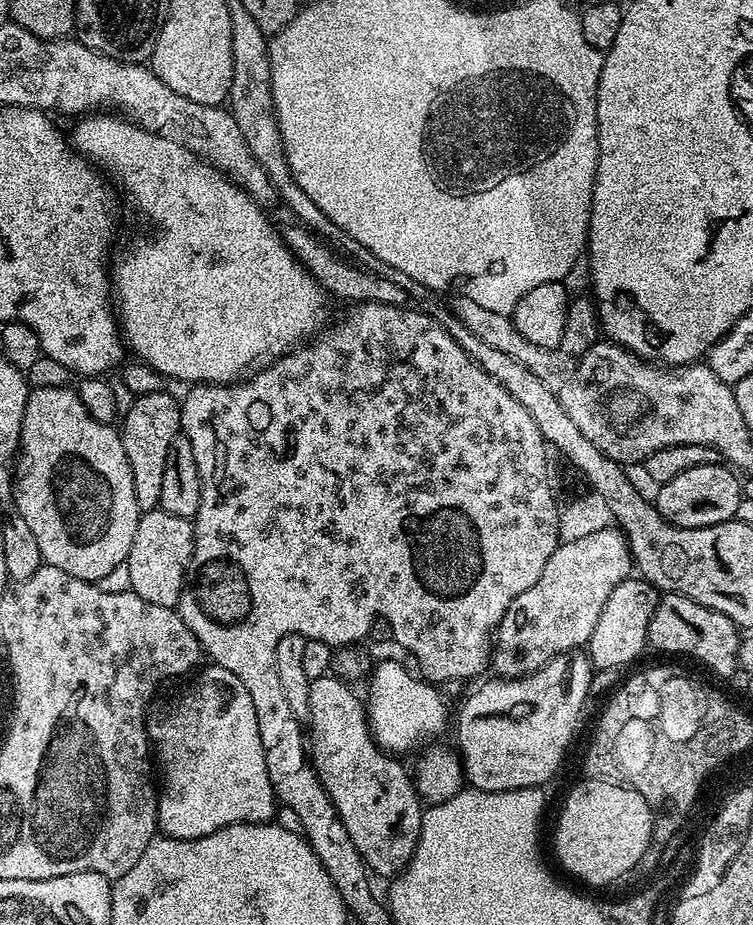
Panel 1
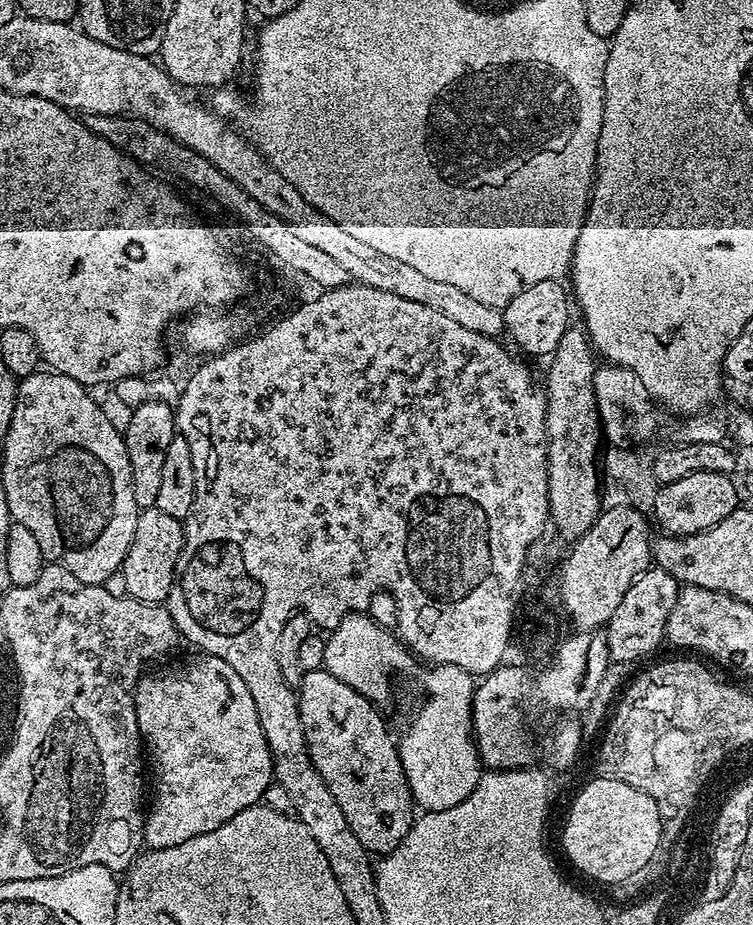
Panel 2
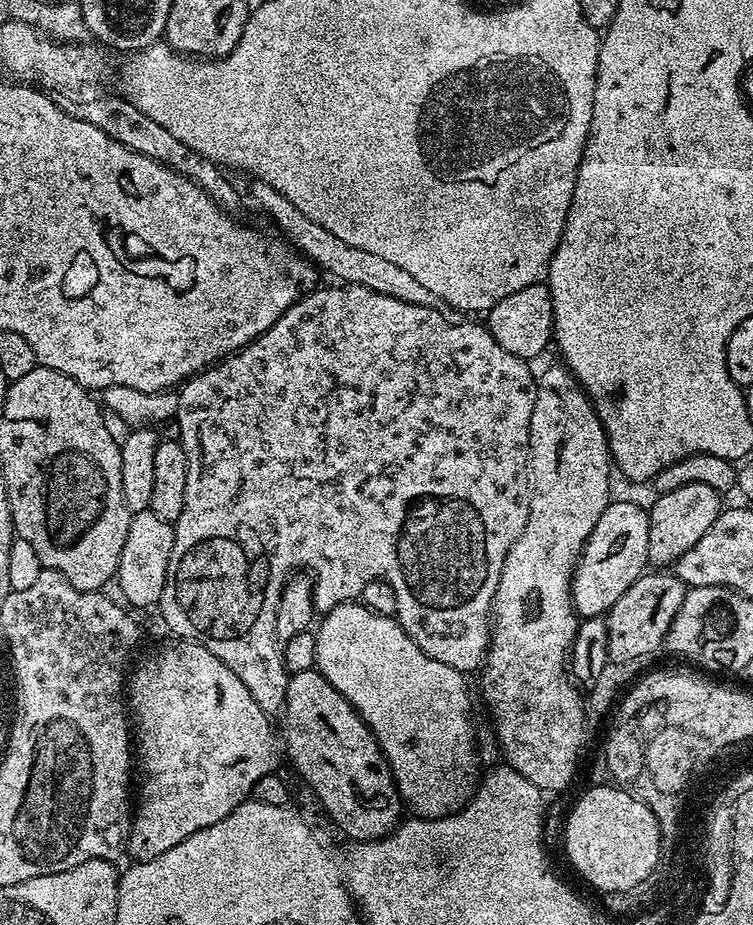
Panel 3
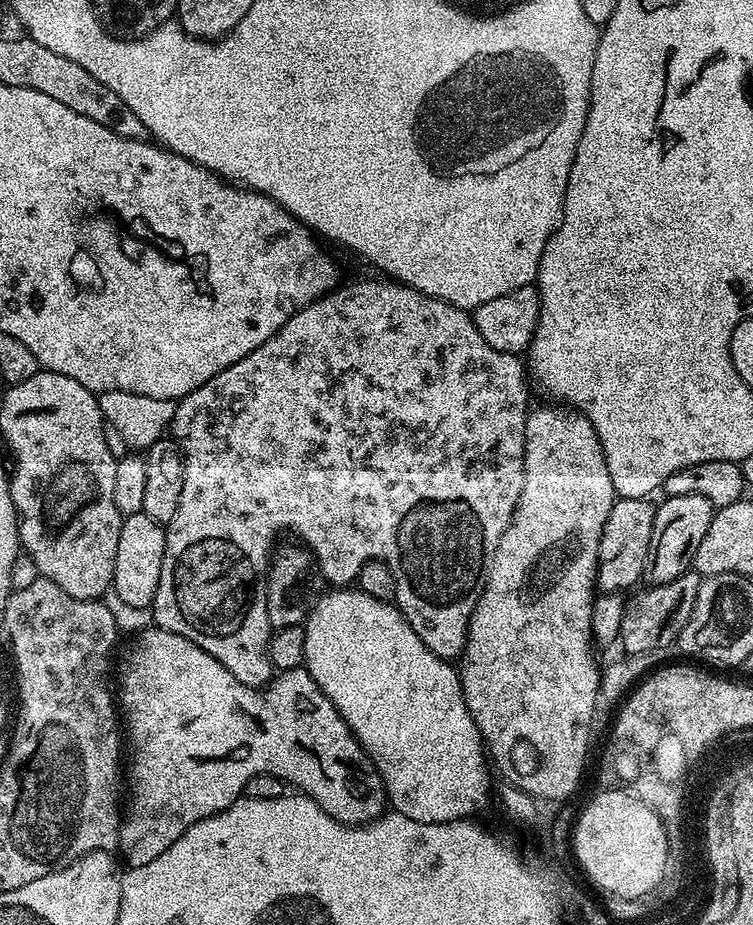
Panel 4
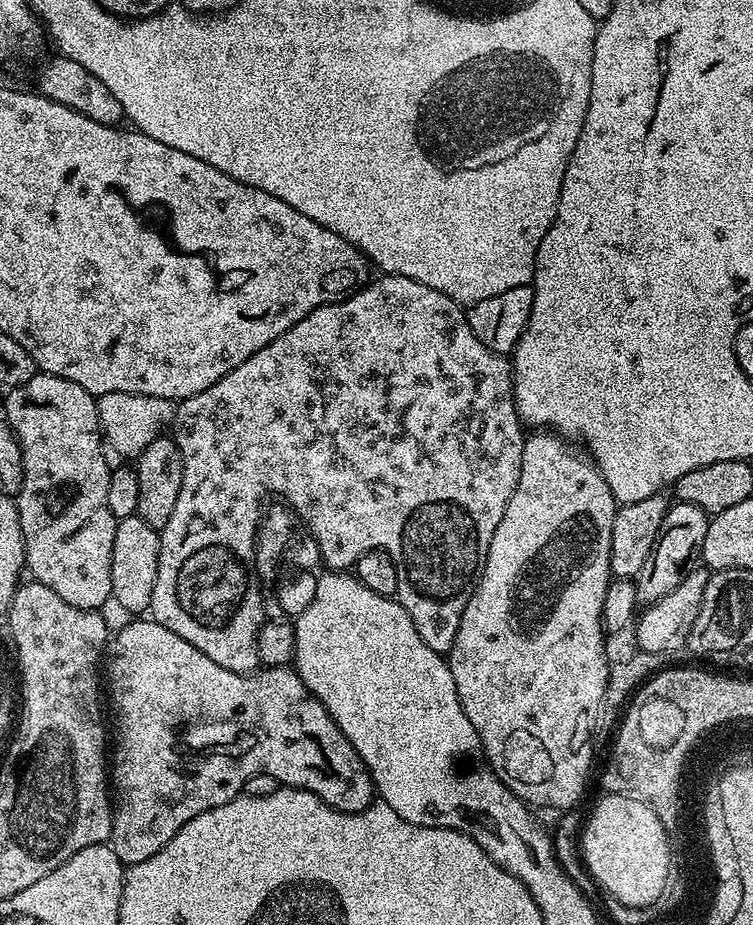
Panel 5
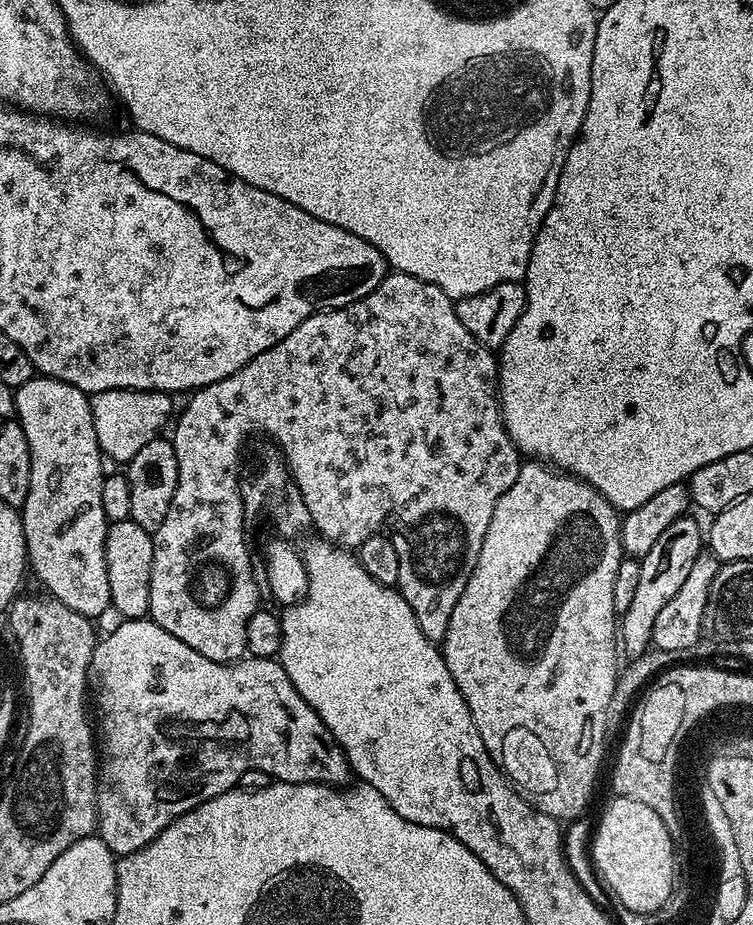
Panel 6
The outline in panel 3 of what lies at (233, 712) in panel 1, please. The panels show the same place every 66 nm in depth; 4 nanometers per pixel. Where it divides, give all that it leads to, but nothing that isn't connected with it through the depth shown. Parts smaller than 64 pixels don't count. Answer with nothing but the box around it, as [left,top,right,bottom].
[126,640,276,862]

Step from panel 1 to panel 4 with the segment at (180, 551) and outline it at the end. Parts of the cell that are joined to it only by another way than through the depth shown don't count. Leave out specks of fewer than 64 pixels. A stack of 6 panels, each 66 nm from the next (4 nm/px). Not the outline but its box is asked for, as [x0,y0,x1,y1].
[111,512,165,610]

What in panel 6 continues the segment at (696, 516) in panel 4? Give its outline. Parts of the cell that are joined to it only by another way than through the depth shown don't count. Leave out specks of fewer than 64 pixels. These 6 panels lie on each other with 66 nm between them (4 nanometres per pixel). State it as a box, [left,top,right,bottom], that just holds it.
[618,514,702,658]

